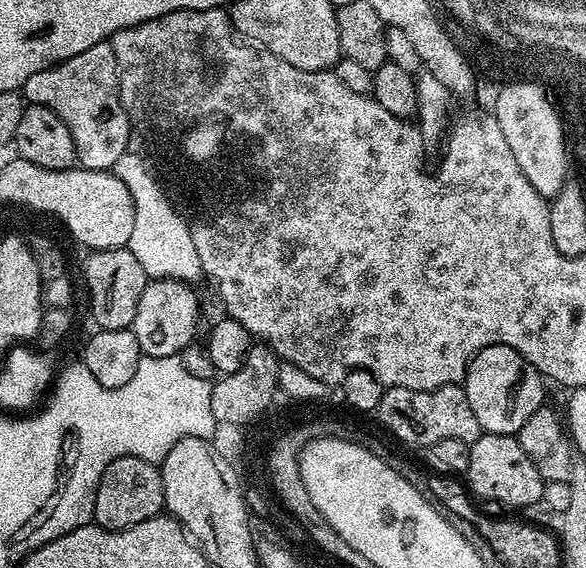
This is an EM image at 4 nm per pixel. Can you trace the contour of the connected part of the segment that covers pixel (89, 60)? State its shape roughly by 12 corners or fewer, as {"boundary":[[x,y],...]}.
{"boundary":[[112,43],[39,74],[23,95],[71,130],[80,167],[130,151]]}

